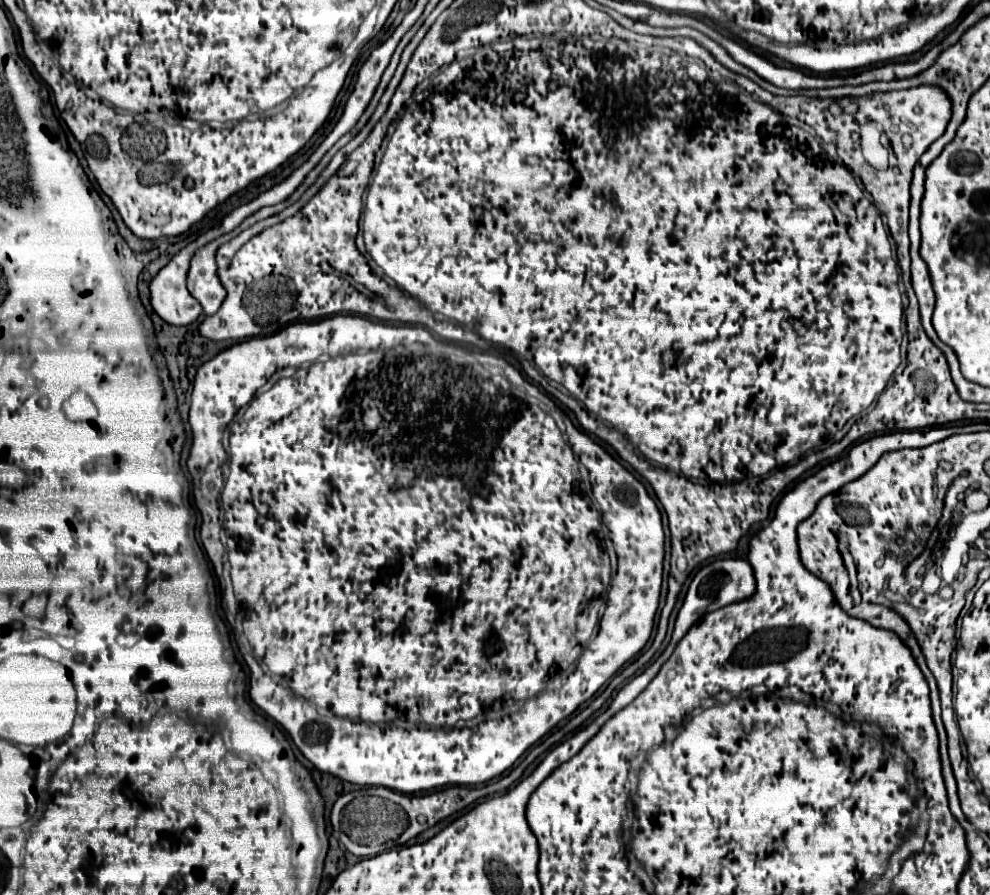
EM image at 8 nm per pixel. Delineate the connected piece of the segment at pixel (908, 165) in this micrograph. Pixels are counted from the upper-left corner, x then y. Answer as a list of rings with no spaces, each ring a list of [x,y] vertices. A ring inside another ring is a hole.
[[[922,84],[908,90],[890,90],[890,92],[876,92],[876,94],[864,96],[860,98],[860,112],[866,114],[868,120],[874,120],[874,124],[890,136],[892,150],[898,160],[898,176],[904,176],[902,180],[894,176],[890,184],[882,184],[882,196],[886,196],[886,188],[894,192],[898,184],[906,184],[906,180],[912,180],[912,170],[920,160],[920,156],[930,148],[934,140],[938,140],[944,134],[952,118],[952,100],[942,86]],[[898,136],[902,136],[900,142],[898,142]]]

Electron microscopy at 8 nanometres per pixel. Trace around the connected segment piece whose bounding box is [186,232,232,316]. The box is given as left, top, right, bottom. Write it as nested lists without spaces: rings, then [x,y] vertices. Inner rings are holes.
[[[230,232],[218,236],[210,244],[198,248],[190,260],[186,286],[188,286],[188,292],[202,304],[202,310],[206,316],[212,316],[214,312],[218,312],[222,300],[226,298],[226,292],[216,276],[214,252],[218,250],[218,244],[224,244],[230,238],[232,238]]]

